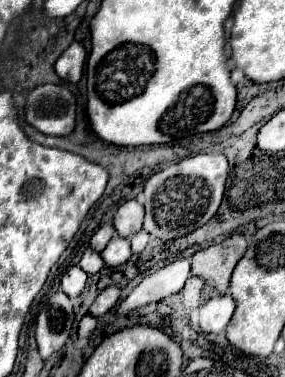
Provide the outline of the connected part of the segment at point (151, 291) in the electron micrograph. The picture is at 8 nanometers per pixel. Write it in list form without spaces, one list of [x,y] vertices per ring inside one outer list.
[[[181,258],[181,260],[175,260],[167,266],[163,266],[161,270],[149,274],[147,278],[143,278],[139,282],[139,286],[119,304],[117,314],[121,316],[139,306],[145,306],[151,302],[161,302],[167,296],[177,294],[185,286],[187,278],[189,278],[189,260]]]

